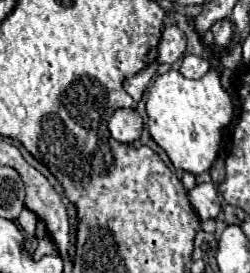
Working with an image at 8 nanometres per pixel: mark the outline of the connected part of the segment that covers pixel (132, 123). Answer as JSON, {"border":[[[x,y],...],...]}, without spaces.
{"border":[[[121,108],[117,110],[111,120],[109,120],[109,130],[111,130],[111,136],[117,140],[117,142],[125,142],[125,144],[131,144],[135,140],[141,138],[141,132],[143,132],[143,118],[137,110],[133,108]]]}

